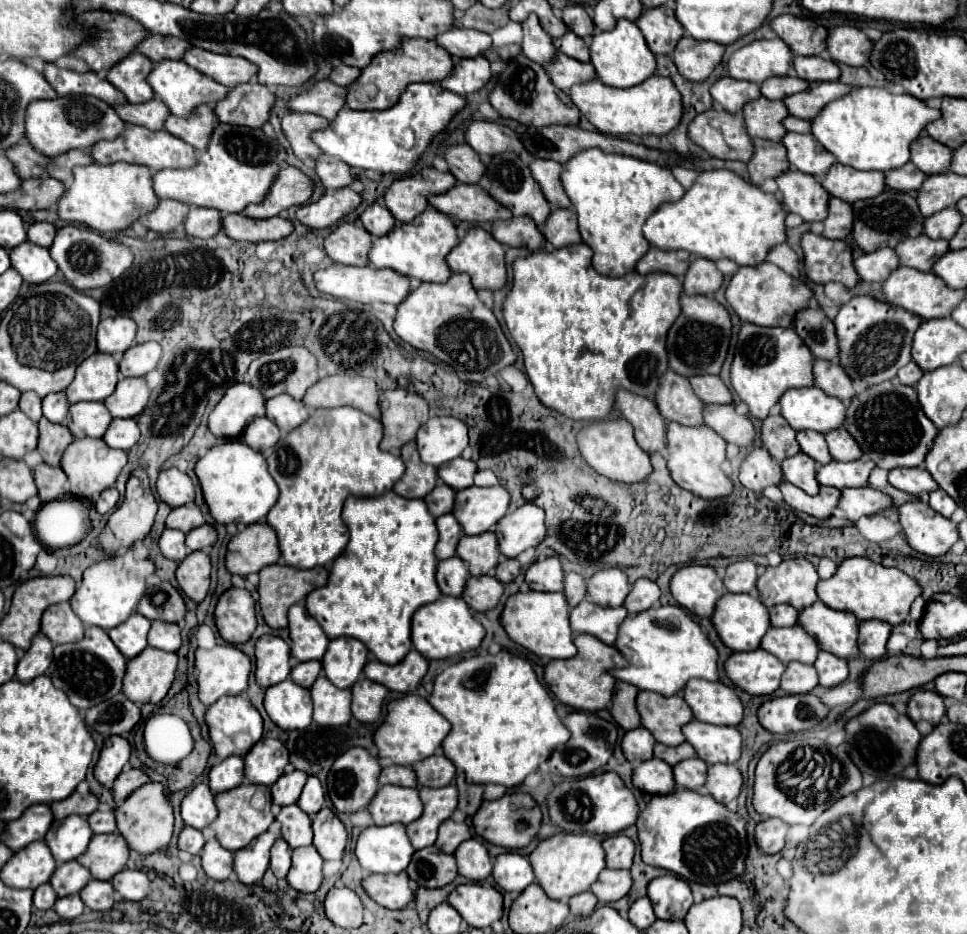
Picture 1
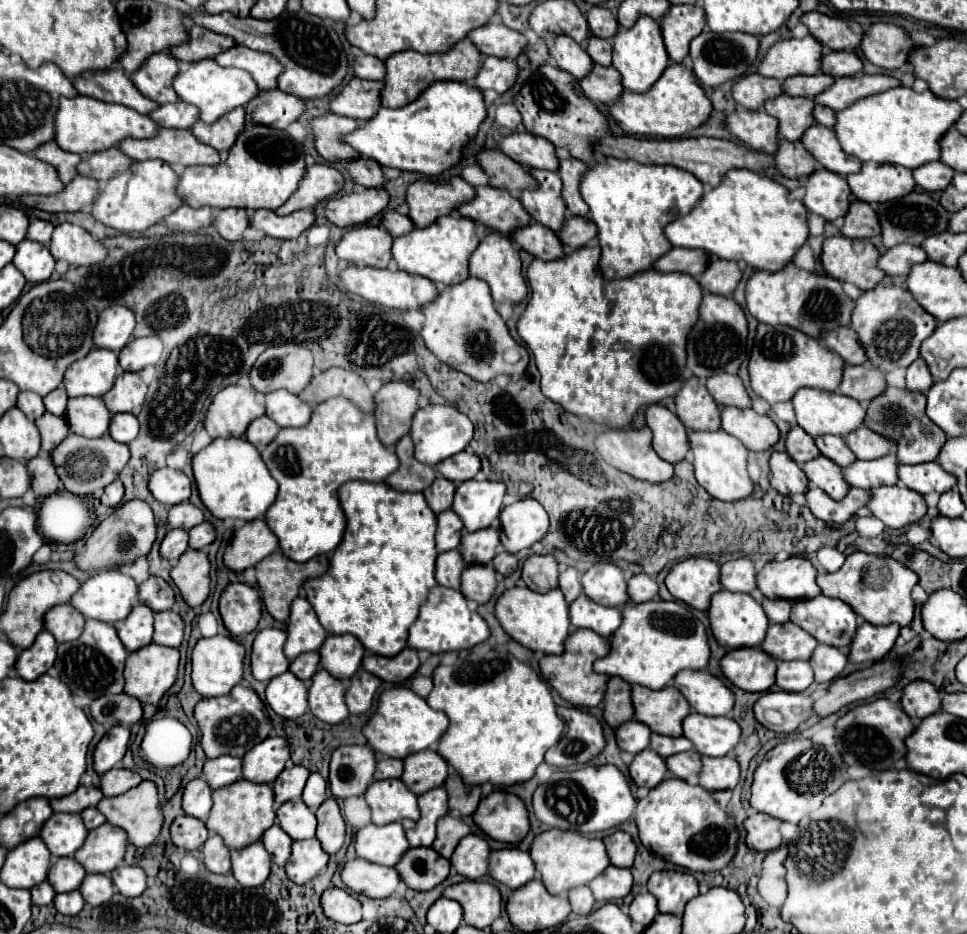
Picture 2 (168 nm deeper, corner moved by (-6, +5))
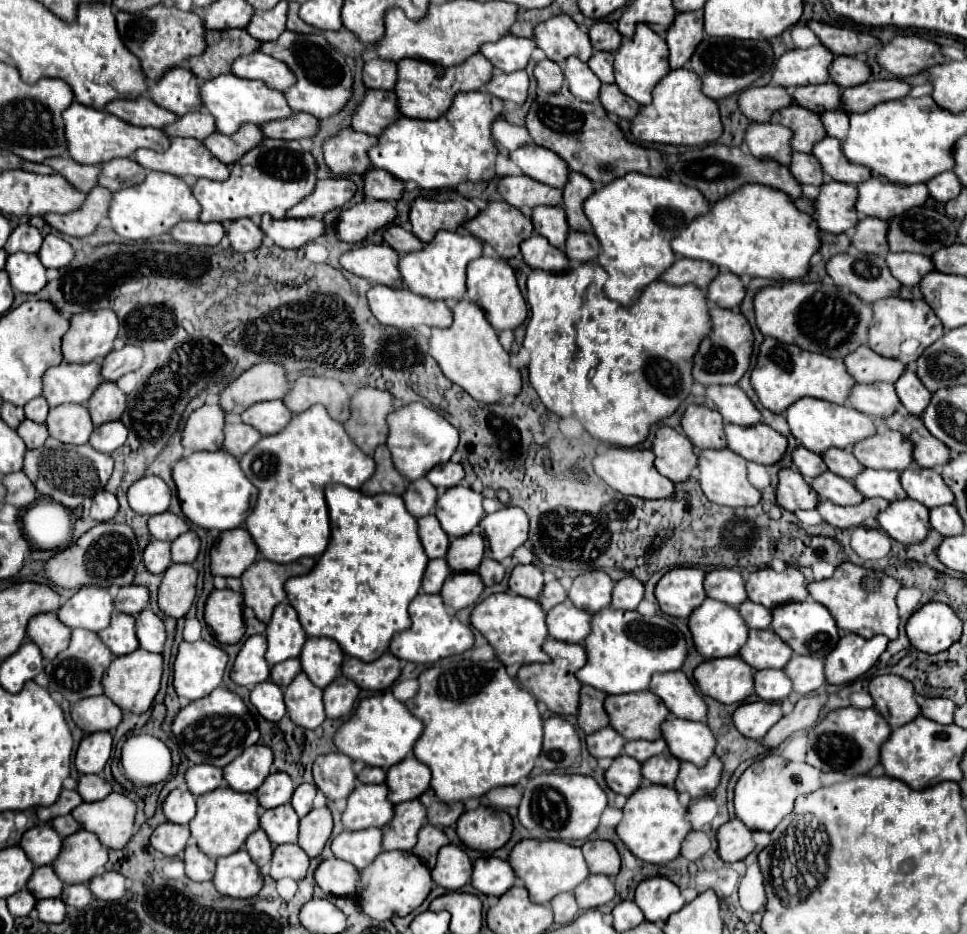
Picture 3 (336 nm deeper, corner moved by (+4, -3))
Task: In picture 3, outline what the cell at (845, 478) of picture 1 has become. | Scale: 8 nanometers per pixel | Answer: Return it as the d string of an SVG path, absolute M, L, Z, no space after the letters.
M865 470L859 478L853 480L853 484L863 492L865 498L885 498L889 502L907 498L907 492L903 490L899 482L899 472L891 470Z

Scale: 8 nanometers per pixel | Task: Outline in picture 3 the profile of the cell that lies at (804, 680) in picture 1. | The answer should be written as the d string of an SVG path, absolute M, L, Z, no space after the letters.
M757 670L755 694L767 702L781 702L791 694L791 680L783 670Z

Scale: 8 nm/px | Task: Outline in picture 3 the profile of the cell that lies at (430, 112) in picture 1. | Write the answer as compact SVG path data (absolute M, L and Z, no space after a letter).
M483 90L457 94L451 108L437 120L401 118L391 124L379 144L369 150L373 166L391 172L395 178L413 180L419 188L457 188L461 182L489 182L495 178L497 146L491 138L491 126L503 112L503 100Z

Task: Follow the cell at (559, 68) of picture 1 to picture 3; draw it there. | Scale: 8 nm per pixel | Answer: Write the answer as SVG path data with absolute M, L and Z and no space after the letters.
M603 84L601 92L599 92L599 102L603 104L603 108L609 114L615 114L623 120L631 120L635 118L635 114L639 112L639 104L635 100L629 100L629 96L625 96L615 84Z

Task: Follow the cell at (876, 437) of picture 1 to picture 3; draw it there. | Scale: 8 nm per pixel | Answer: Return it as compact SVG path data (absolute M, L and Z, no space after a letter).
M893 414L885 418L885 424L891 430L899 430L907 434L907 438L915 444L915 462L923 468L935 468L935 466L945 466L951 460L951 450L937 440L921 422L917 416L901 416Z

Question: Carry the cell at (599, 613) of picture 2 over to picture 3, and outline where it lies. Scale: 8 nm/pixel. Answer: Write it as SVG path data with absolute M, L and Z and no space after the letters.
M563 600L547 612L547 632L549 638L561 642L583 642L589 634L591 614L579 612L571 600Z

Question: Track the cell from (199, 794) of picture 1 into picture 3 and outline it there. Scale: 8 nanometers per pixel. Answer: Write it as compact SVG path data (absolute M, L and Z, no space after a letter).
M175 788L163 802L163 814L169 822L189 824L195 816L195 796L187 788Z

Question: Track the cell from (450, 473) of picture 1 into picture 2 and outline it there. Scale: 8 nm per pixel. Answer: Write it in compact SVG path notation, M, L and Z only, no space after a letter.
M459 452L459 454L443 460L441 464L437 464L437 470L441 472L441 476L449 478L451 482L461 484L465 480L475 478L475 474L481 470L481 462L475 454Z

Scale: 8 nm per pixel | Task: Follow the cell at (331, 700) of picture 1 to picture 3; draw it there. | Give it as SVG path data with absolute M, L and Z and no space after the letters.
M299 672L295 680L285 688L287 716L301 728L317 728L325 720L323 690L317 688L305 672Z

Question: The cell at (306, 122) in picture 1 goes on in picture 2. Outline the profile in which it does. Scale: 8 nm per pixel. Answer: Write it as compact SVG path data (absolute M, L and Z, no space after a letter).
M325 114L325 116L313 118L311 134L313 134L315 150L319 152L319 156L325 158L327 162L347 162L355 158L357 154L351 148L347 148L347 144L341 144L341 140L337 140L337 136L343 136L345 132L351 132L353 128L357 128L357 122L345 116Z

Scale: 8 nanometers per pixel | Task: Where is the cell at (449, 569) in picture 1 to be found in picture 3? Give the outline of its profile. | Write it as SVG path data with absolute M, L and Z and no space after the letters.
M443 558L439 560L429 560L427 568L425 568L425 574L423 574L423 580L421 580L421 590L427 592L427 594L439 594L445 578L449 576L449 568L447 568L447 562Z

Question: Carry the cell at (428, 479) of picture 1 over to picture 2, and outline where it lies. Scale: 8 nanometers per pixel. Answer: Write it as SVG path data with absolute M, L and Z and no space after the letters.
M403 436L397 444L397 456L401 460L401 468L393 476L389 476L387 484L399 492L423 492L437 478L433 466L415 460L413 448L415 446L409 436Z

